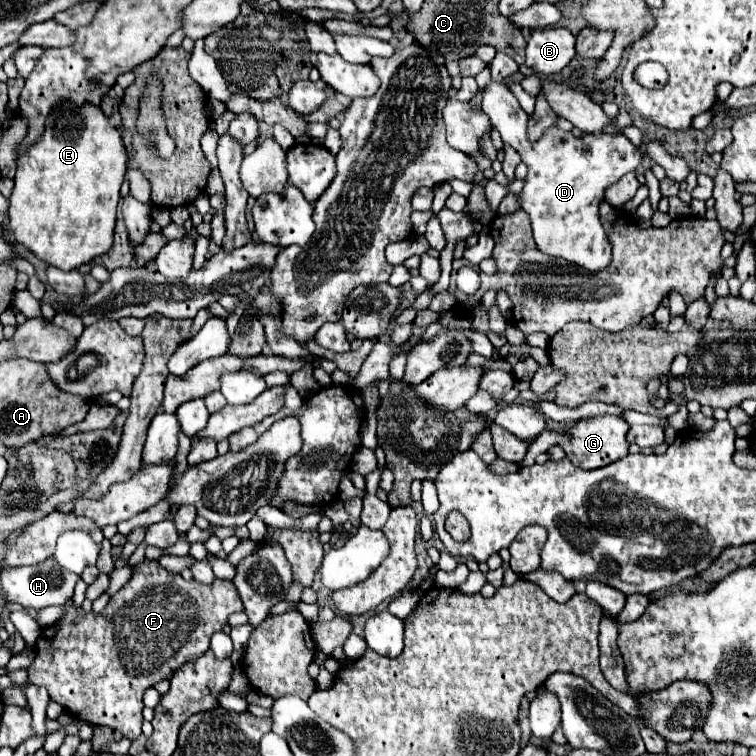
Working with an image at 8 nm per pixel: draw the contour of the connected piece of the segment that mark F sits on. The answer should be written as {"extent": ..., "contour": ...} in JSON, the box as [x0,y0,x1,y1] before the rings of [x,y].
{"extent":[28,561,244,741],"contour":[[[142,561],[136,565],[130,581],[112,595],[110,603],[100,611],[84,613],[82,607],[76,607],[72,599],[64,603],[64,615],[36,641],[36,659],[28,667],[30,683],[46,687],[50,699],[68,709],[74,717],[90,725],[106,725],[114,731],[120,731],[126,739],[134,741],[142,735],[142,695],[148,687],[154,687],[162,679],[170,679],[172,673],[188,663],[198,659],[210,649],[210,637],[226,625],[232,613],[244,611],[242,599],[234,589],[232,581],[214,579],[210,585],[198,581],[184,581],[180,575],[164,571],[156,561]]]}

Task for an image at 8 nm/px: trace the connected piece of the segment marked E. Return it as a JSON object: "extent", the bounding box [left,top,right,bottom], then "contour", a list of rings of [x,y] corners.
{"extent":[8,101,126,271],"contour":[[[64,101],[62,105],[56,105],[54,113],[46,119],[42,139],[18,159],[14,177],[16,185],[12,189],[8,209],[8,225],[14,239],[38,259],[62,271],[78,269],[80,265],[92,263],[94,257],[108,253],[114,239],[116,207],[120,199],[120,185],[126,175],[126,161],[120,131],[108,123],[102,109],[94,109],[94,105],[70,105]]]}

